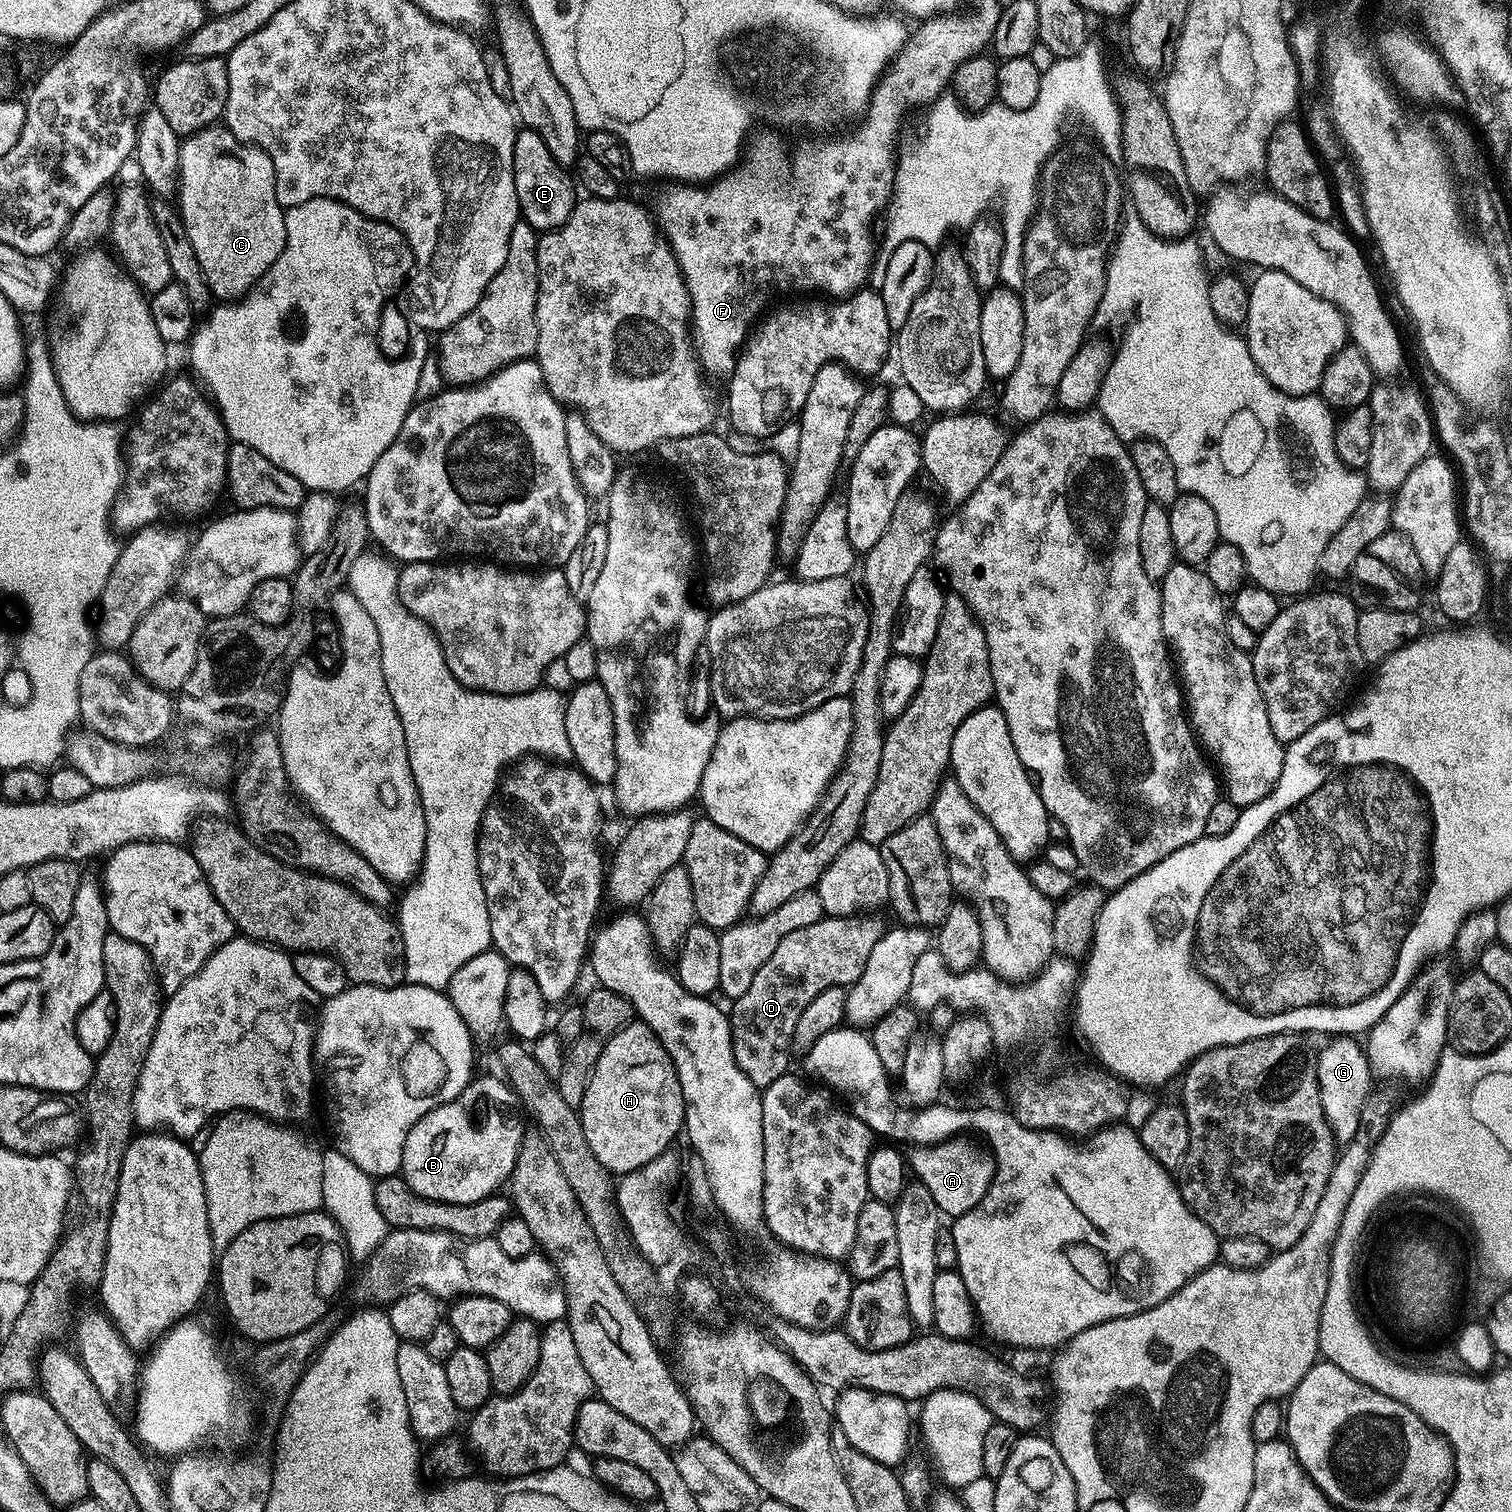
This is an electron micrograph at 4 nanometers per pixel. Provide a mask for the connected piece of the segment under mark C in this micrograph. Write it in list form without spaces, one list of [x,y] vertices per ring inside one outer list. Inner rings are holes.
[[[227,126],[203,128],[200,132],[196,132],[192,136],[186,136],[181,139],[178,207],[180,209],[182,222],[186,226],[186,234],[190,234],[190,243],[194,245],[194,254],[198,254],[198,266],[202,266],[204,281],[208,283],[208,289],[212,291],[213,297],[215,297],[217,301],[231,302],[233,300],[239,300],[241,296],[245,296],[245,294],[247,294],[248,291],[262,278],[262,274],[266,274],[266,270],[270,270],[270,266],[274,266],[276,259],[278,259],[284,252],[284,247],[288,241],[286,222],[284,221],[286,209],[278,202],[274,162],[270,162],[270,158],[261,148],[256,147],[256,145],[243,144],[243,142],[238,139]]]

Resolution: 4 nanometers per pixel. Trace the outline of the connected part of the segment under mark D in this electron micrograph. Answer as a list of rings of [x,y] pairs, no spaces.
[[[880,914],[825,915],[823,920],[814,922],[814,926],[790,930],[790,934],[778,942],[762,970],[754,974],[754,982],[750,982],[746,994],[731,1001],[734,1058],[756,1088],[768,1088],[770,1082],[789,1071],[792,1035],[798,1026],[798,1018],[802,1018],[802,1010],[806,1010],[822,990],[850,986],[862,978],[862,970],[866,970],[874,945],[886,931],[883,918],[876,915]]]

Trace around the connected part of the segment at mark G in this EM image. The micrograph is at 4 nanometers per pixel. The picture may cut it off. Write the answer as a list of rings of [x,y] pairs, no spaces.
[[[1348,1034],[1335,1037],[1336,1042],[1325,1046],[1316,1056],[1316,1073],[1322,1098],[1322,1110],[1337,1145],[1345,1146],[1358,1134],[1358,1118],[1362,1118],[1362,1106],[1374,1087],[1374,1073],[1368,1065],[1368,1053],[1359,1039]]]

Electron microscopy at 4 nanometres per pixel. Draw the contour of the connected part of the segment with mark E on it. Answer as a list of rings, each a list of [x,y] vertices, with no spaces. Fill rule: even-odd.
[[[521,127],[517,131],[514,142],[514,190],[518,194],[521,217],[534,226],[537,233],[551,232],[553,228],[562,226],[566,218],[570,218],[572,207],[578,203],[578,195],[573,177],[571,180],[568,175],[561,164],[554,162],[554,154],[550,154],[546,142],[542,142],[534,130]]]

